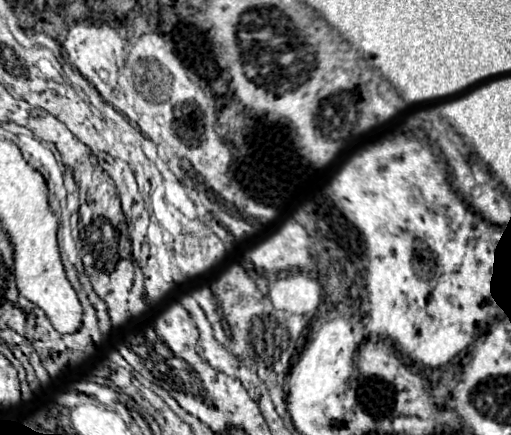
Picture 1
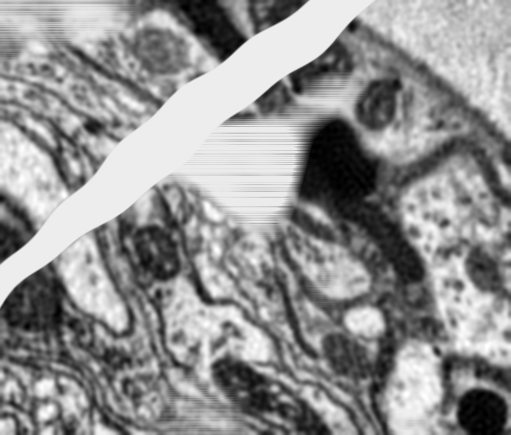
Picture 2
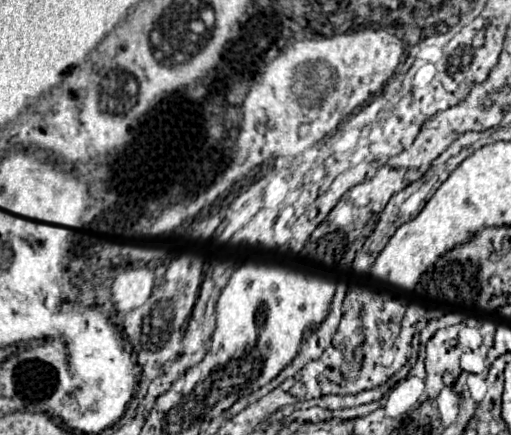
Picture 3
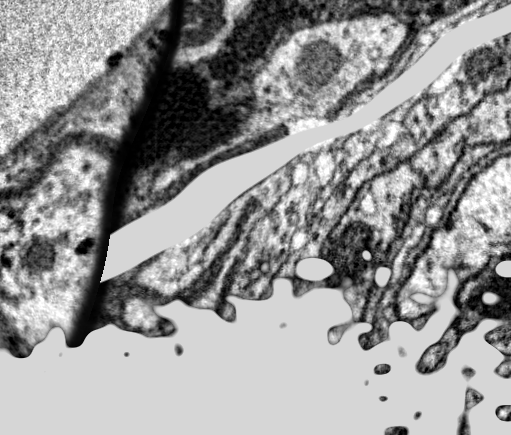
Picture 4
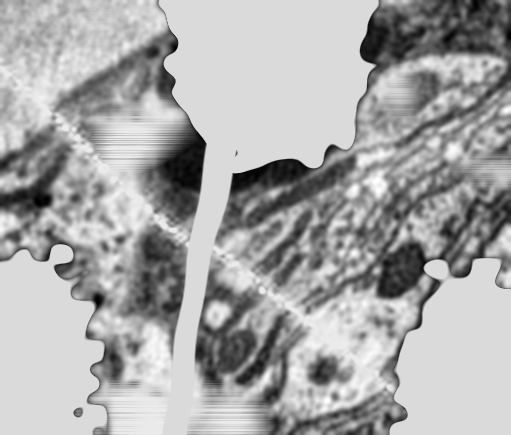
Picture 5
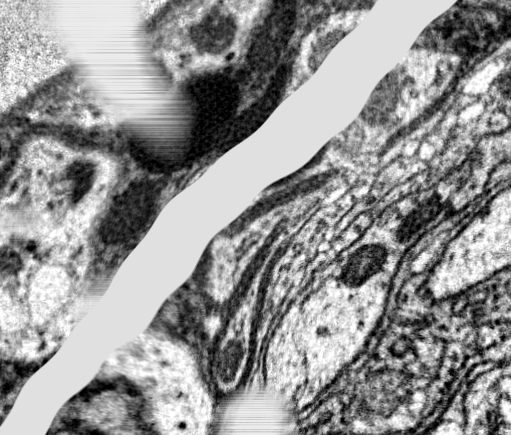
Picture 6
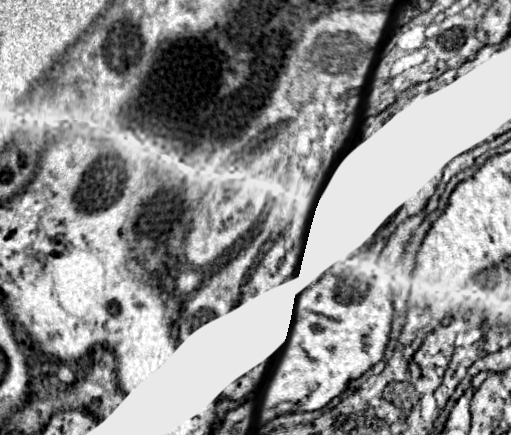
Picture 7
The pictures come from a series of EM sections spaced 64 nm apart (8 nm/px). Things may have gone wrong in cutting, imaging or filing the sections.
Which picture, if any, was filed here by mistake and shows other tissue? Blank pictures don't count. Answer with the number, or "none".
none

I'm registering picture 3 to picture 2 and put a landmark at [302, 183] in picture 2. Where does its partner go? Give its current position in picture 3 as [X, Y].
[195, 182]

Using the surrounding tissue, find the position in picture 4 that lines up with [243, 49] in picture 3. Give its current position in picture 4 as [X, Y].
[251, 35]

